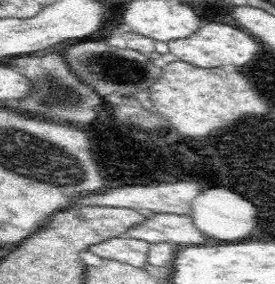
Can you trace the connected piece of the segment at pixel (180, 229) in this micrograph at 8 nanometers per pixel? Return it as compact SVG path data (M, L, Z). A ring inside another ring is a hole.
M151 213L141 222L127 227L124 236L144 240L149 244L166 242L178 247L207 244L207 240L195 228L189 214Z

